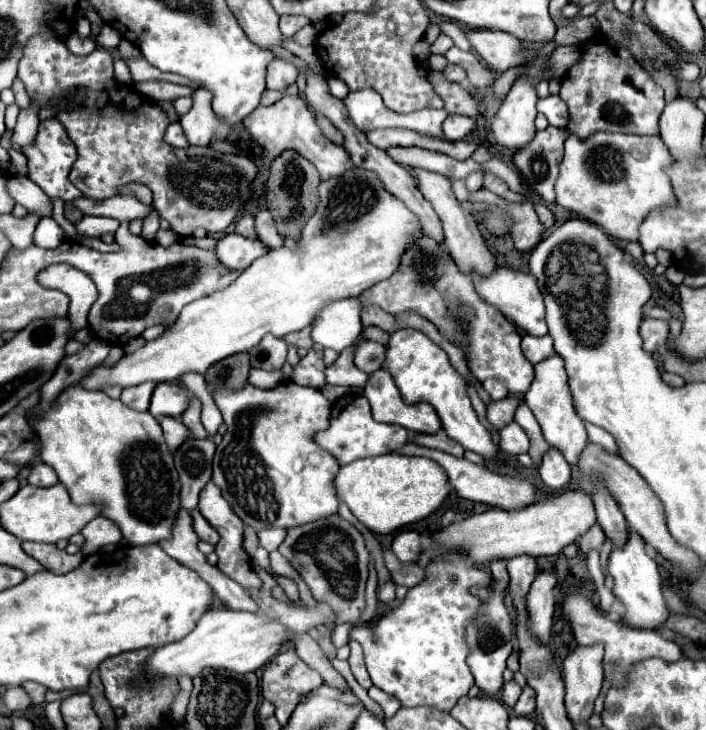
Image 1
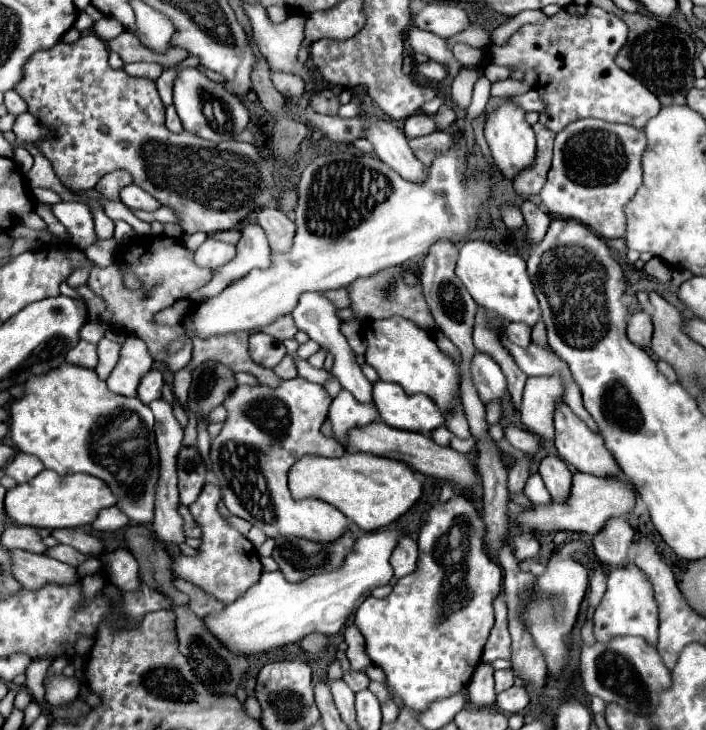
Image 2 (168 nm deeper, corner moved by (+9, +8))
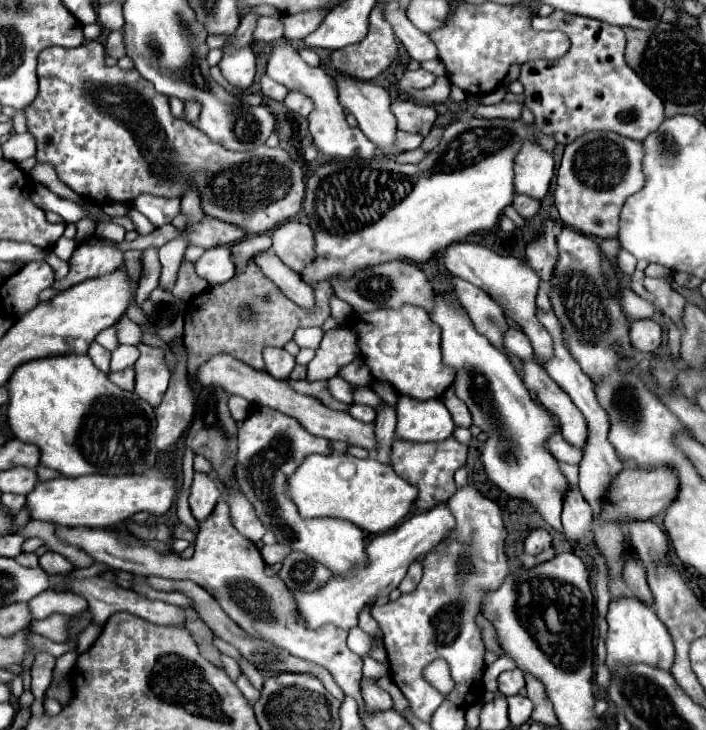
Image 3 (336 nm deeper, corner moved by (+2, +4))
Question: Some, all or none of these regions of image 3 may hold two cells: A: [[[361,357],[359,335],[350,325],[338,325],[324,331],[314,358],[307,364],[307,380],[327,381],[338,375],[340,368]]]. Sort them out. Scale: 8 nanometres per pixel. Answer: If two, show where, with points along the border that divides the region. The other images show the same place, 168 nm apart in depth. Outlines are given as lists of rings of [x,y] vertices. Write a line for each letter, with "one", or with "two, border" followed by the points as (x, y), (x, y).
A: one

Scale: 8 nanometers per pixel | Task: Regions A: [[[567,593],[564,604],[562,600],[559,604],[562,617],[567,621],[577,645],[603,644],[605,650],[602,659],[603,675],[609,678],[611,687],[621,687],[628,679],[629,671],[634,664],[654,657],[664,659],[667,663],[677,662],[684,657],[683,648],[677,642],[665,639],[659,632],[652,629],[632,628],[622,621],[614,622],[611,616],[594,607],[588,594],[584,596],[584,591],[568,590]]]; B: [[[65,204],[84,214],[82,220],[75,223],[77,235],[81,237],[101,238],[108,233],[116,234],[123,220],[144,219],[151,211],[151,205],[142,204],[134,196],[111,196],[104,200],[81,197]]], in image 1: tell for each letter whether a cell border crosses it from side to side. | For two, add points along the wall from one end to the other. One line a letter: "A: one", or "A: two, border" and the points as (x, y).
A: one
B: two, border (84, 215), (109, 216), (120, 221)

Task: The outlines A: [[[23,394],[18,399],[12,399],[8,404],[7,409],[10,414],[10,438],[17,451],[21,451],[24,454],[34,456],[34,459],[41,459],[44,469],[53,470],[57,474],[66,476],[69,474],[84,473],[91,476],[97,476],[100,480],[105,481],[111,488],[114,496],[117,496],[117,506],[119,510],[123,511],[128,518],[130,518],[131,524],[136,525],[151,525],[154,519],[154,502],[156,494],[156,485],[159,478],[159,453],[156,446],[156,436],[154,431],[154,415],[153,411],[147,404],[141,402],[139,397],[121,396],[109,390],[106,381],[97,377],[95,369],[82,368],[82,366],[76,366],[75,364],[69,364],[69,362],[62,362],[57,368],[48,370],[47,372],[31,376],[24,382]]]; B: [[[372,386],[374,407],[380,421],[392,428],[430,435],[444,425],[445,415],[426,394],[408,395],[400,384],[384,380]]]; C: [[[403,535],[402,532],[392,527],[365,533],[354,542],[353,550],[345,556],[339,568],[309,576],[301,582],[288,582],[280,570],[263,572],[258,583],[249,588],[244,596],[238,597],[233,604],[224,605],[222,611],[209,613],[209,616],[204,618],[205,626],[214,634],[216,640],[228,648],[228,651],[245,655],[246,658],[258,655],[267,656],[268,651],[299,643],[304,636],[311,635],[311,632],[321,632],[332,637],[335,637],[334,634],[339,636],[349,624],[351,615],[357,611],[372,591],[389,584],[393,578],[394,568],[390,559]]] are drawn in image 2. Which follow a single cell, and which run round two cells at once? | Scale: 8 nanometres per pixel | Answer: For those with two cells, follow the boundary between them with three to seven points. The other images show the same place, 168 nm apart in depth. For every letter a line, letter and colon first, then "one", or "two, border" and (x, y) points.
A: one
B: one
C: one

